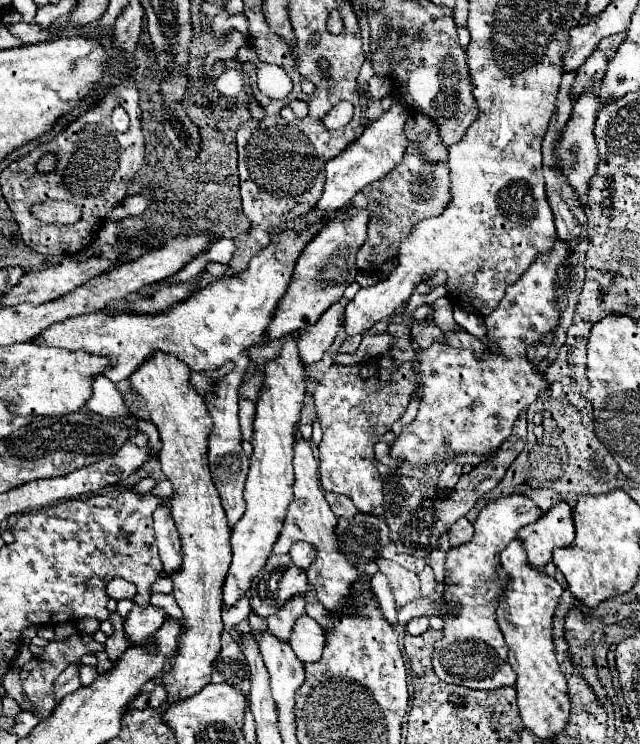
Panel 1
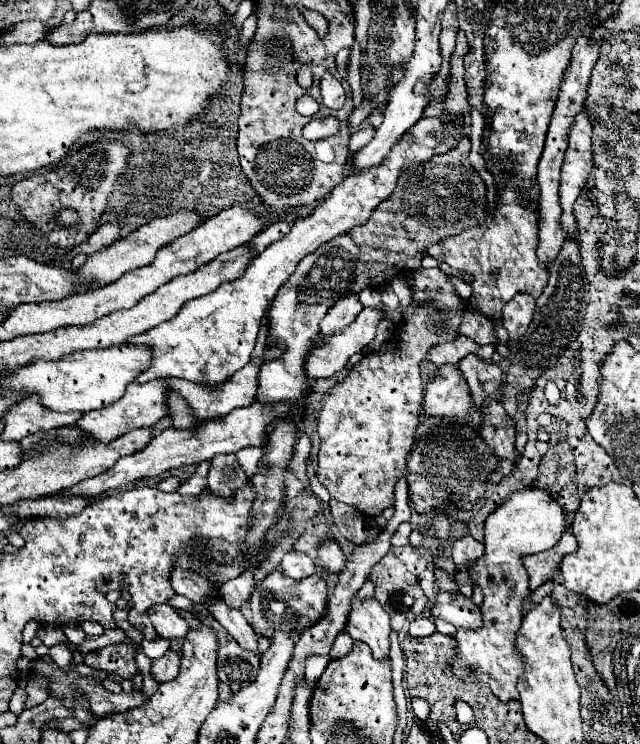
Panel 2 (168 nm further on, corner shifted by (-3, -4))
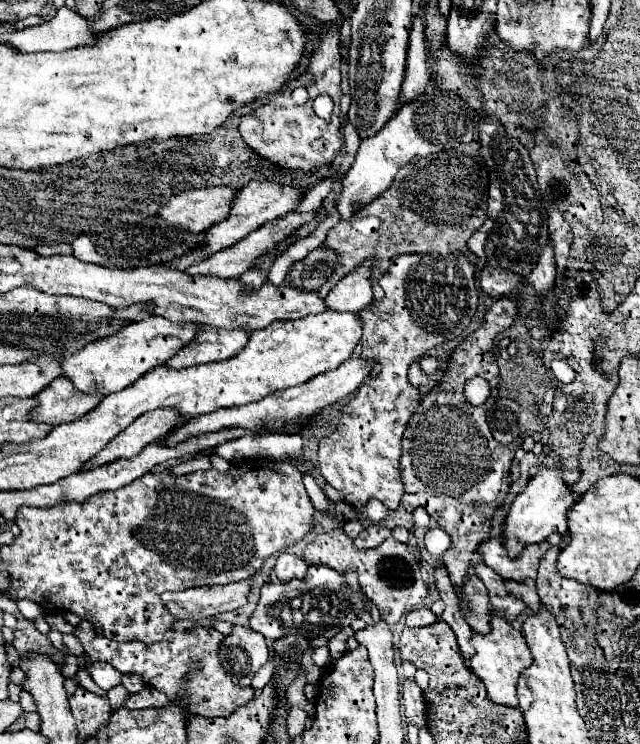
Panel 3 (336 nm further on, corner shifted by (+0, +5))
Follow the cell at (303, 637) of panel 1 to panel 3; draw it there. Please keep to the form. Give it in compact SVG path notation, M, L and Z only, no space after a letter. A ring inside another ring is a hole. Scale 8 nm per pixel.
M296 676L296 680L292 680L292 684L288 686L286 700L288 700L288 708L290 706L300 706L300 708L306 710L308 716L312 716L314 704L310 704L310 700L304 696L306 686L308 686L308 680L304 680L304 676Z

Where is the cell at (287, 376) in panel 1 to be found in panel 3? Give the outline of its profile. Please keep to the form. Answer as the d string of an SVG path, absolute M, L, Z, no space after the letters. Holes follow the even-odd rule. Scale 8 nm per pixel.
M320 244L304 260L298 260L292 264L292 268L288 272L288 276L290 276L288 284L302 292L316 292L332 276L334 264L336 264L336 252L332 252L332 248L326 248L324 244Z

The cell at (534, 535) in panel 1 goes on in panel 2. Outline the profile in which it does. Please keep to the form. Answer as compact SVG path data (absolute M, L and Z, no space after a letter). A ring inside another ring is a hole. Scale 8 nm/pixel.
M565 531L561 541L551 547L545 553L535 553L535 555L527 555L527 559L523 559L525 569L529 573L529 589L537 589L539 585L551 581L551 573L555 567L559 567L561 559L569 553L575 553L577 549L577 541L573 537L571 531Z

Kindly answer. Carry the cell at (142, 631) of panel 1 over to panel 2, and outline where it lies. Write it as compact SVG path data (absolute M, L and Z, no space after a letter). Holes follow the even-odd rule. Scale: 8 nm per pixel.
M169 603L153 605L147 613L149 613L149 619L155 625L159 637L165 637L165 639L181 639L189 631L187 621Z

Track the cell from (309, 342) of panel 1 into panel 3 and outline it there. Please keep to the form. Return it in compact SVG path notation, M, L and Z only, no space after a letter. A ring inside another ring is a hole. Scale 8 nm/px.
M364 262L354 272L346 274L324 298L328 310L334 312L360 312L364 310L372 298L372 280L370 280L372 264Z

